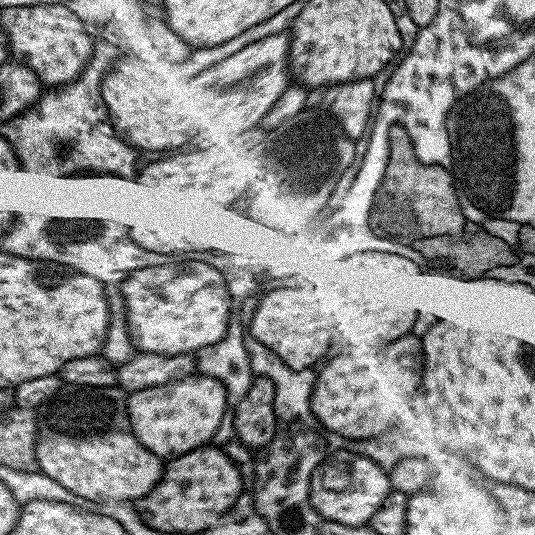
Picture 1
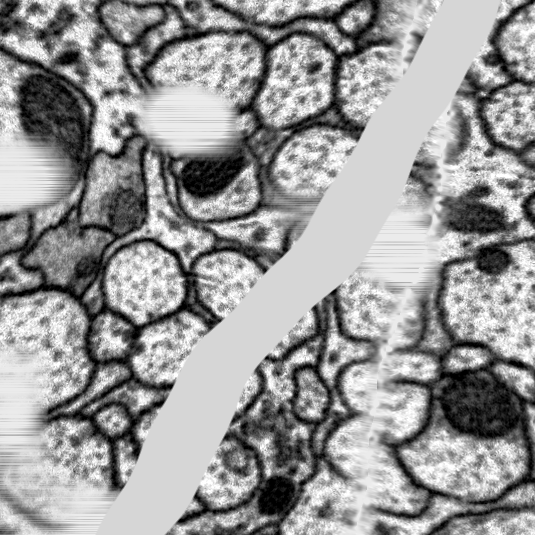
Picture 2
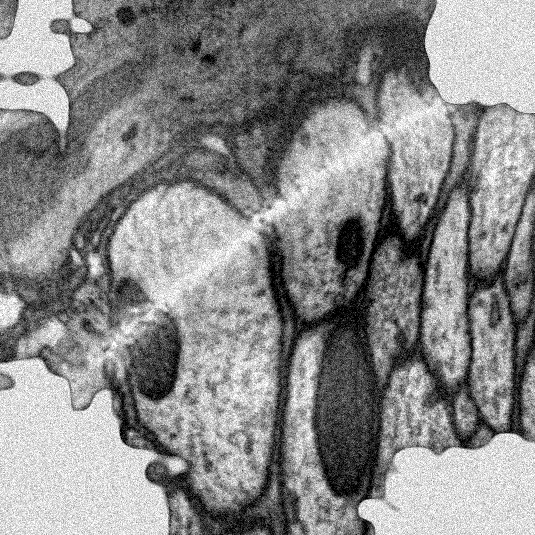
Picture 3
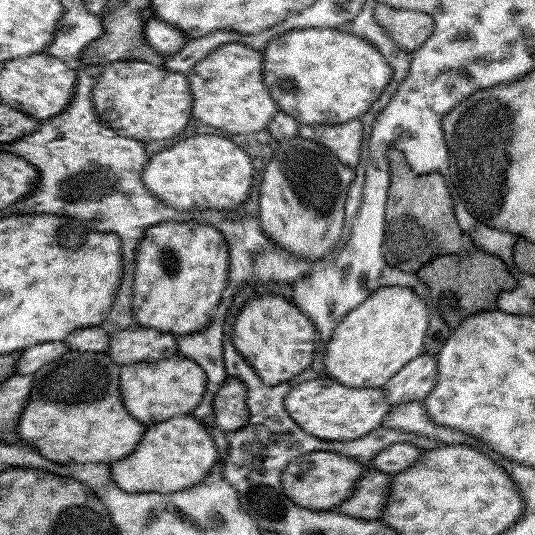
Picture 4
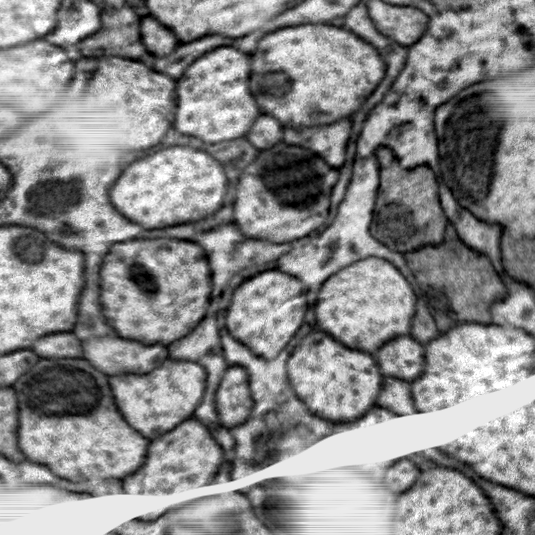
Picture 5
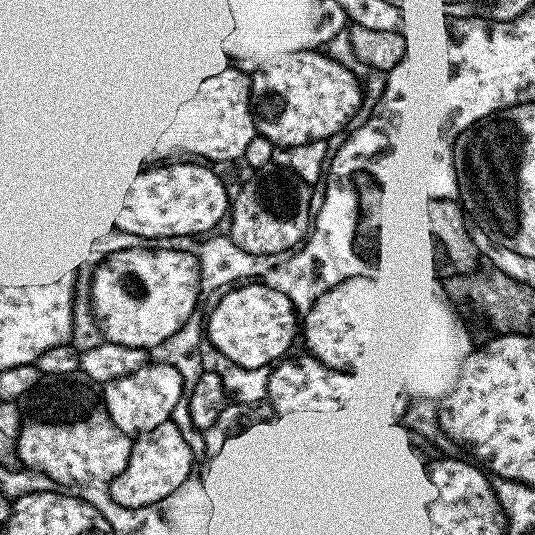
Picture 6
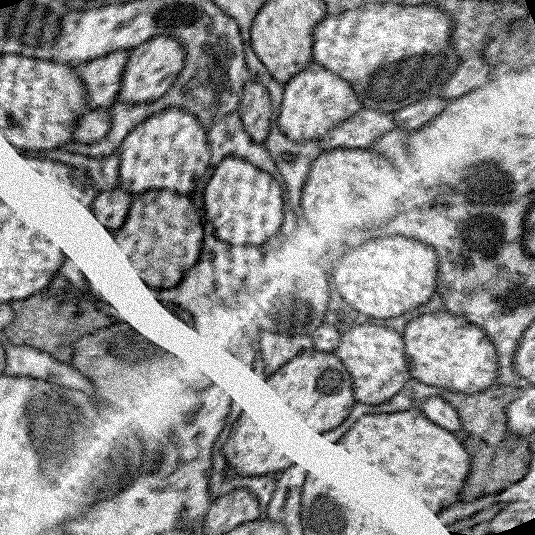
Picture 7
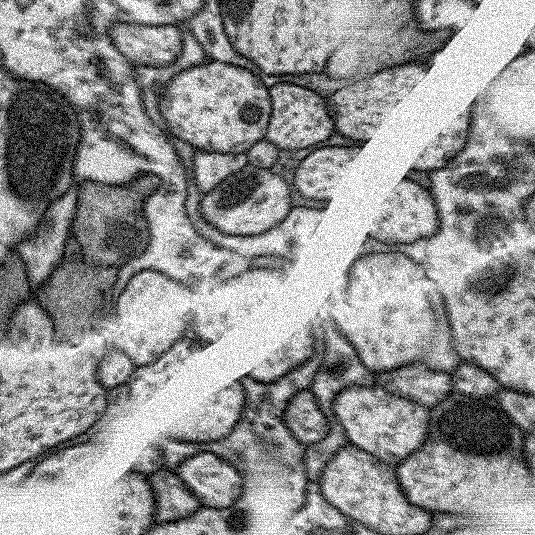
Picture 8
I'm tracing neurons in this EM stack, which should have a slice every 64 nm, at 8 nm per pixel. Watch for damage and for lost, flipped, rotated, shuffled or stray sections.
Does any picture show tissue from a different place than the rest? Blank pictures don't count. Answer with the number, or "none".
3

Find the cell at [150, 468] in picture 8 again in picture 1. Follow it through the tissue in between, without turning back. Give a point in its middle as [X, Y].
[408, 478]

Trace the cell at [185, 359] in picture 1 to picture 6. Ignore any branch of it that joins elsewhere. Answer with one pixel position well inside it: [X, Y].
[109, 361]

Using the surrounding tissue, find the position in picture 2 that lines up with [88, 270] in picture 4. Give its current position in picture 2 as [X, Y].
[477, 294]

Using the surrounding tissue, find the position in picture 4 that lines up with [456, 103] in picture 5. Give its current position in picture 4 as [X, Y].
[462, 112]

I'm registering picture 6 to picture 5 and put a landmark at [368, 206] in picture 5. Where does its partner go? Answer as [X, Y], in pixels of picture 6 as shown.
[348, 222]

